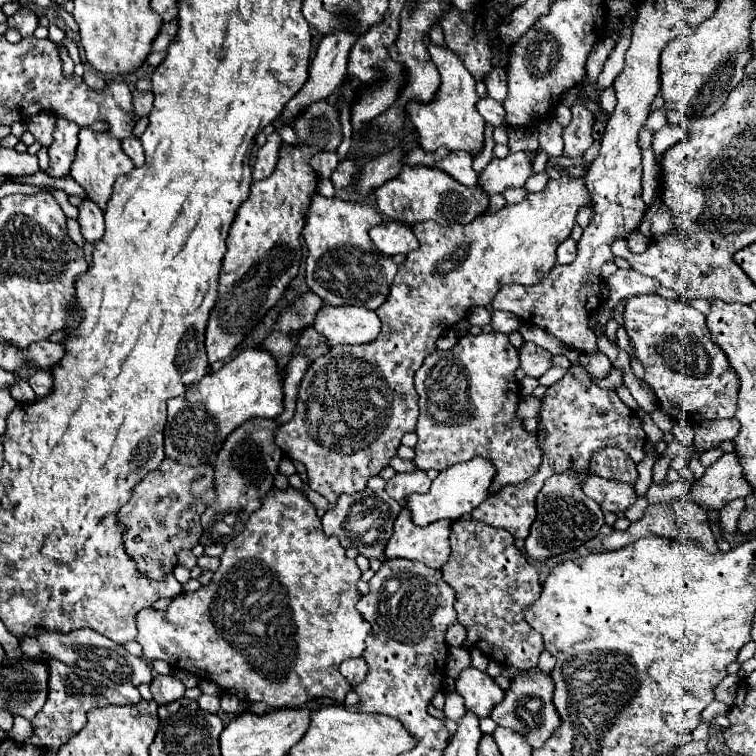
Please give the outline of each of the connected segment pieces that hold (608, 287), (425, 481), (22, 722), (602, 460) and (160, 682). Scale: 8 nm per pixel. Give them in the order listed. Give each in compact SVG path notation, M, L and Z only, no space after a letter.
M618 269L610 279L602 283L602 307L614 309L616 303L620 303L626 297L632 295L644 295L644 293L656 293L660 287L660 281L654 277L636 273L634 269Z
M416 469L410 473L396 473L386 483L386 493L396 499L400 505L404 505L404 497L410 493L426 493L430 489L430 479L424 471Z
M16 715L16 717L14 717L14 727L8 731L8 736L16 742L22 742L28 739L30 731L32 731L30 721L24 719L24 717L20 717L20 715Z
M604 447L596 451L590 459L590 469L594 475L614 481L626 481L630 485L636 485L638 471L634 461L620 449L620 447Z
M156 675L150 683L150 691L156 703L170 703L184 697L186 687L172 675Z

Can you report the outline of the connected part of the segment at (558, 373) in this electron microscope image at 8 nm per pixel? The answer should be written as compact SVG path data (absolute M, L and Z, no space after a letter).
M552 367L548 373L544 373L544 377L540 379L540 385L546 385L546 387L554 385L556 381L560 381L560 377L562 377L566 371L568 371L568 369L562 369L562 367Z

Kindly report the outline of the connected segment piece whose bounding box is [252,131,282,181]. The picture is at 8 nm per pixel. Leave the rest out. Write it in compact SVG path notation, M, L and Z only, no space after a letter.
M274 131L268 137L266 145L260 147L258 153L256 153L256 163L254 163L254 169L252 169L252 179L254 181L260 181L260 179L268 177L274 171L274 167L278 163L280 147L282 147L282 137L280 137L278 131Z

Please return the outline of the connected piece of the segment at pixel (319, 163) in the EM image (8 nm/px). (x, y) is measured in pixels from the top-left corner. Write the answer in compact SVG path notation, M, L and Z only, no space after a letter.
M328 151L328 155L324 153L316 153L312 159L310 159L310 165L314 169L318 169L318 175L320 177L330 177L330 173L336 169L338 165L338 155L336 151Z

